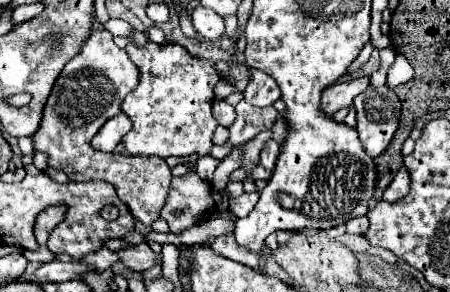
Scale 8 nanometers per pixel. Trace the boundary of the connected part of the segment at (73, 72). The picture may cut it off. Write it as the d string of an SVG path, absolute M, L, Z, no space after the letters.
M93 30L81 52L59 74L55 94L49 96L43 108L41 128L37 128L31 140L37 152L47 154L47 164L65 172L69 180L109 182L119 200L127 204L129 212L143 224L151 226L159 218L159 210L169 192L171 168L167 162L157 156L129 156L91 148L91 138L95 136L97 128L121 112L121 102L133 88L137 88L137 84L139 68L129 60L123 48L113 42L113 34L107 30Z

